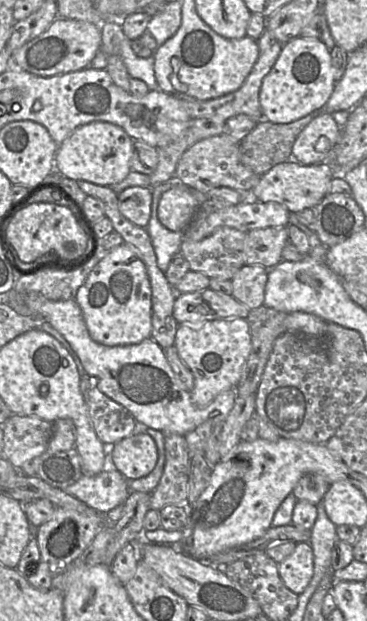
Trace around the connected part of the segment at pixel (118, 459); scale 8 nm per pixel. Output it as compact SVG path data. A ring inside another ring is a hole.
M132 434L116 444L112 451L112 466L127 480L146 477L158 460L157 446L148 434Z

